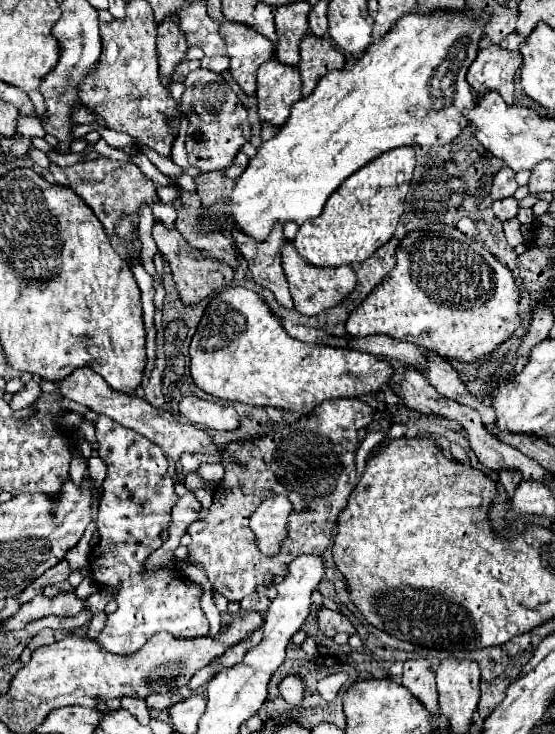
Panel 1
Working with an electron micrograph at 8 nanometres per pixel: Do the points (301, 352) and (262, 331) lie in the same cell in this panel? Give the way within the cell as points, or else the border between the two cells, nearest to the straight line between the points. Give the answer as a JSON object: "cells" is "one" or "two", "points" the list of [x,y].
{"cells":"one","points":[[263,341]]}

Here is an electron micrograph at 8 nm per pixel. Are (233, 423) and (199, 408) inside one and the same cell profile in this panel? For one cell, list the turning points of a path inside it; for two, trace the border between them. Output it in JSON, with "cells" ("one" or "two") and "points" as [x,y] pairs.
{"cells":"one","points":[[216,416]]}

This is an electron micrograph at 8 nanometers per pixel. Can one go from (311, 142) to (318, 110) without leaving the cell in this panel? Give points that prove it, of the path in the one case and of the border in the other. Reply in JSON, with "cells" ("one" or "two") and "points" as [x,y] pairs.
{"cells":"one","points":[[322,135]]}

